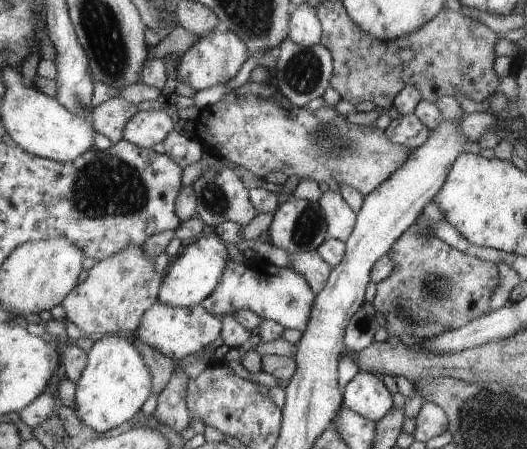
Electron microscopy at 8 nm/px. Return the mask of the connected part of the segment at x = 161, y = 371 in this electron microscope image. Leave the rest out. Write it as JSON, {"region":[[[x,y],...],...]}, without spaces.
{"region":[[[139,336],[136,341],[140,343],[138,351],[142,351],[146,359],[146,367],[152,373],[152,395],[160,396],[164,387],[168,385],[168,381],[173,377],[174,361],[162,355],[160,351],[156,351],[154,347],[146,345]]]}

